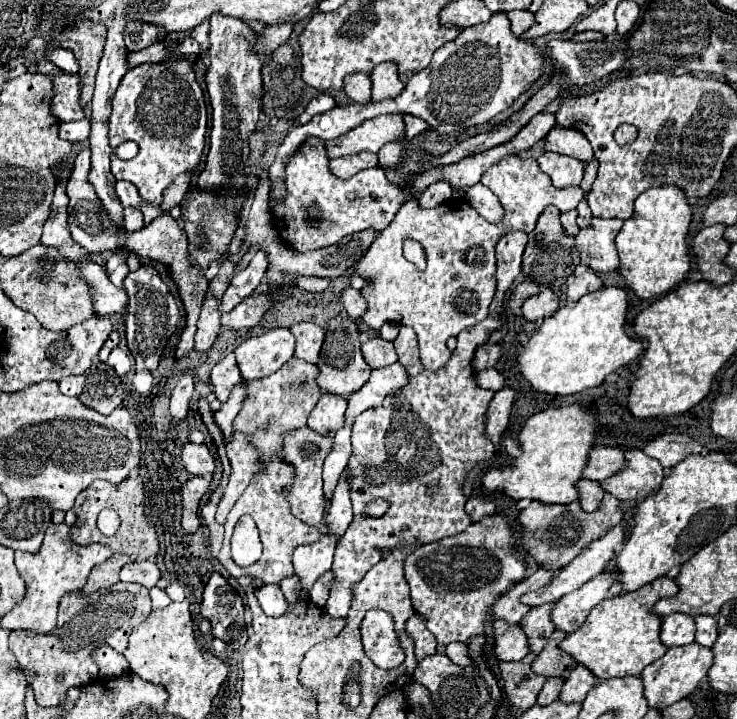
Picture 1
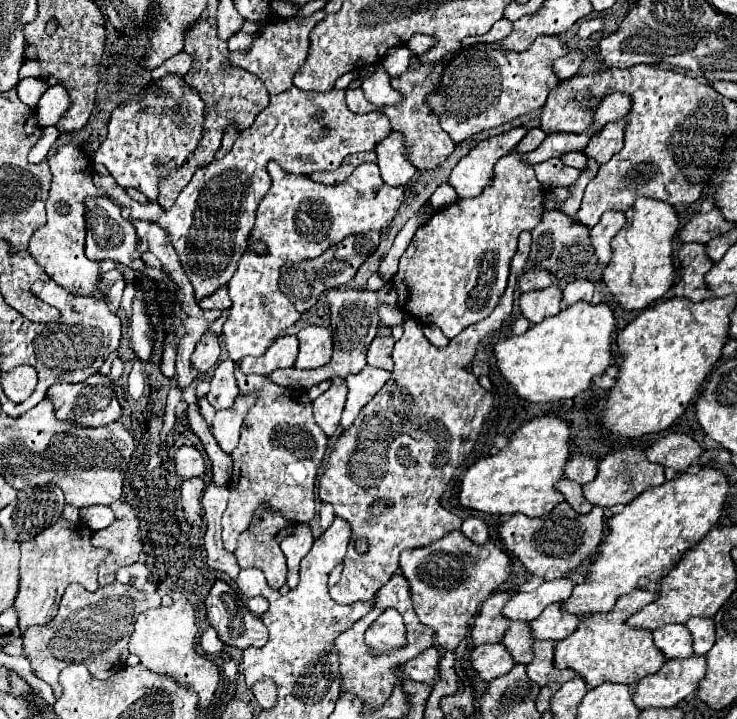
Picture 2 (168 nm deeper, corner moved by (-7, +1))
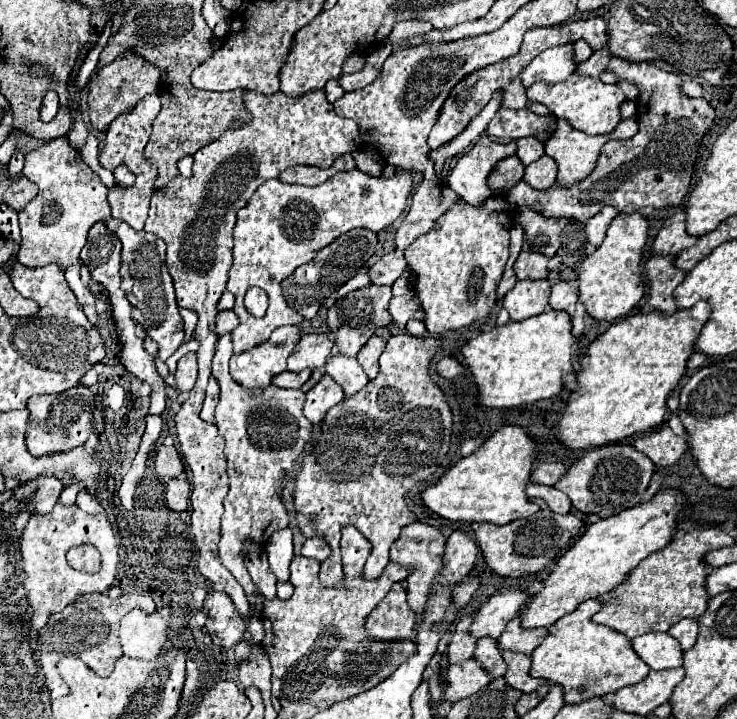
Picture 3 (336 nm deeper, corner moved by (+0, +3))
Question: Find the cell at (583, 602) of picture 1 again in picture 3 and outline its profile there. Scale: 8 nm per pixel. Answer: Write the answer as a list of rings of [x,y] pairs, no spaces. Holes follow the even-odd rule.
[[[514,618],[512,622],[508,622],[504,634],[498,638],[498,644],[502,650],[516,650],[516,652],[532,654],[532,650],[536,650],[546,636],[548,636],[546,628],[524,630],[520,624],[520,618]]]

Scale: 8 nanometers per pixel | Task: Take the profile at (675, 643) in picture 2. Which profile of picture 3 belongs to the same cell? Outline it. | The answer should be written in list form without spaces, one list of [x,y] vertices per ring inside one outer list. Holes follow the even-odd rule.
[[[648,632],[640,638],[634,638],[632,648],[652,670],[668,670],[682,666],[684,652],[680,648],[680,642],[668,636],[668,632]]]

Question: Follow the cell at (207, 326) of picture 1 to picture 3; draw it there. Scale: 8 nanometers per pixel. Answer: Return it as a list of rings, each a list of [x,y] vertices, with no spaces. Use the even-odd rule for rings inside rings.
[[[190,352],[180,358],[178,370],[176,370],[176,386],[178,390],[192,390],[194,382],[198,378],[198,366],[196,366],[196,352]]]

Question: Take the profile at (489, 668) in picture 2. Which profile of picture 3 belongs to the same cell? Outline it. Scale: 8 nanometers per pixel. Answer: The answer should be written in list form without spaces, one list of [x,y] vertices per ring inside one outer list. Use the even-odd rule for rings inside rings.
[[[468,658],[464,662],[450,664],[444,682],[446,682],[444,692],[446,700],[458,702],[488,686],[492,682],[492,676],[488,674],[488,670],[484,670],[484,666],[476,658]]]

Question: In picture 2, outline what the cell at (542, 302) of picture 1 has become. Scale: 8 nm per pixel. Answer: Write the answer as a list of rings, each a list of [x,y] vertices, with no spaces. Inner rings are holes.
[[[555,284],[543,290],[523,292],[519,296],[519,310],[533,324],[541,322],[547,316],[555,316],[561,310],[559,304],[561,304],[561,290]]]

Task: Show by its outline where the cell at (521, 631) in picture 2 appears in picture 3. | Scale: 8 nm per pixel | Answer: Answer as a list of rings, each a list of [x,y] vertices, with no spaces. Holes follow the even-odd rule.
[[[490,636],[480,638],[478,648],[474,652],[474,658],[478,658],[484,664],[484,668],[492,674],[492,678],[504,676],[508,670],[508,664],[502,658],[502,650],[500,650],[496,638],[490,638]]]

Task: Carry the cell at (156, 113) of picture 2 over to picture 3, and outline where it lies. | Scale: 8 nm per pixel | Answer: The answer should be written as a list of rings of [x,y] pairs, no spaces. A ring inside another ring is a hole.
[[[126,164],[116,166],[116,168],[112,170],[112,174],[114,174],[114,178],[116,178],[116,184],[118,184],[118,186],[126,186],[126,188],[128,188],[128,186],[132,186],[132,182],[136,180],[134,172],[130,172]]]

